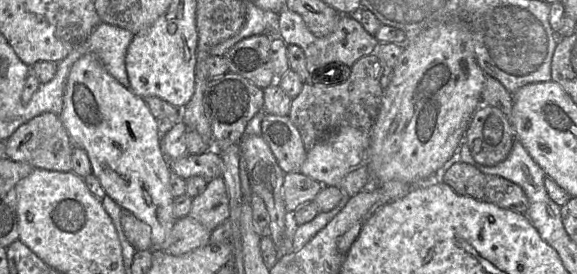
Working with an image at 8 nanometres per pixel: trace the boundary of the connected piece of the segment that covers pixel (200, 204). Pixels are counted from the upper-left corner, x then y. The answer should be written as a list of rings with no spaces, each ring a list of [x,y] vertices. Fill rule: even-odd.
[[[221,177],[208,181],[205,191],[193,198],[187,216],[195,219],[209,230],[227,221],[230,216],[229,197]]]

